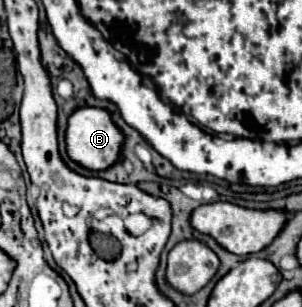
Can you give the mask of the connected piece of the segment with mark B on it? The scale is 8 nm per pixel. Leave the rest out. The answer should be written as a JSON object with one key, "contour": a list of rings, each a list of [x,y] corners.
{"contour":[[[85,106],[75,110],[69,116],[69,126],[67,126],[67,154],[71,160],[77,164],[89,168],[89,170],[107,170],[113,164],[119,162],[121,150],[123,150],[125,134],[121,128],[111,120],[109,110],[105,108],[93,108]]]}

